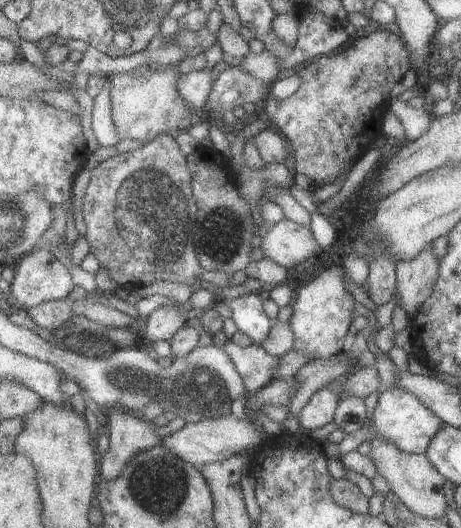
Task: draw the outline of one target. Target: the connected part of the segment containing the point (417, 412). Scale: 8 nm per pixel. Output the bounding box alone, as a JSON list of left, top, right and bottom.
[366,387,444,455]

